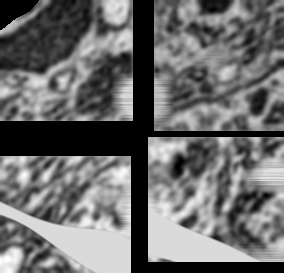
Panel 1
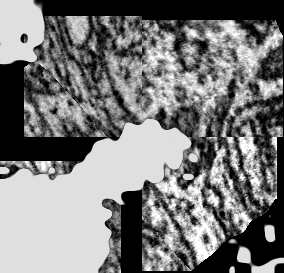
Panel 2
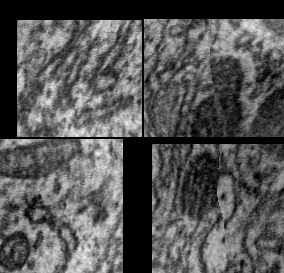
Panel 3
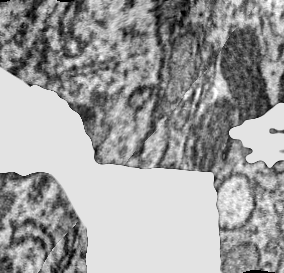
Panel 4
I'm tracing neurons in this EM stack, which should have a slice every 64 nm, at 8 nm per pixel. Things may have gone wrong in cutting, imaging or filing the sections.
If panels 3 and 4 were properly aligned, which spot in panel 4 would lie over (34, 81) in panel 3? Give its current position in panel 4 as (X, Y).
(11, 43)

